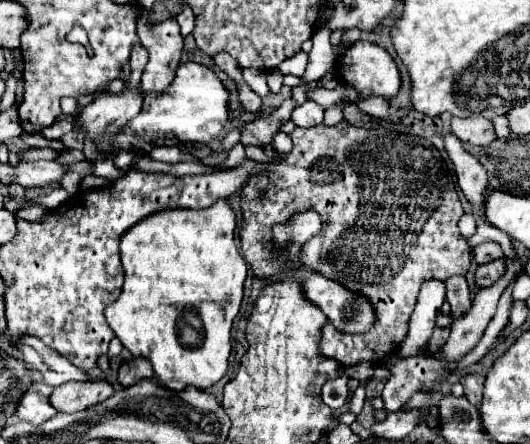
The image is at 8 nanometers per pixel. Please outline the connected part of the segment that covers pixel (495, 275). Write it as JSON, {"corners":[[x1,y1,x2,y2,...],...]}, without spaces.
{"corners":[[496,259,496,261,490,261,490,263,484,263,478,267,476,271,476,283,480,287,490,287,494,285,498,279,504,277,506,273,506,261,504,259]]}

